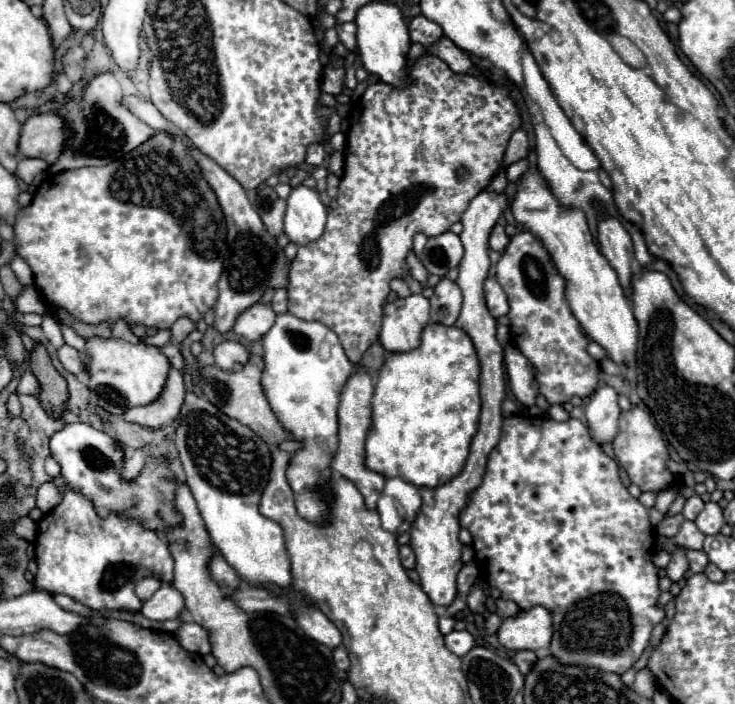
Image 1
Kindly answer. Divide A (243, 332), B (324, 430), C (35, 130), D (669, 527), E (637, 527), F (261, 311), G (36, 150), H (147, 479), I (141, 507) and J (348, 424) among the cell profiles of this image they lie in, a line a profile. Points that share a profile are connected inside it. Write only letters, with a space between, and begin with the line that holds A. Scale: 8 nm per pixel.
A F
B
C G
D
E
H I
J

